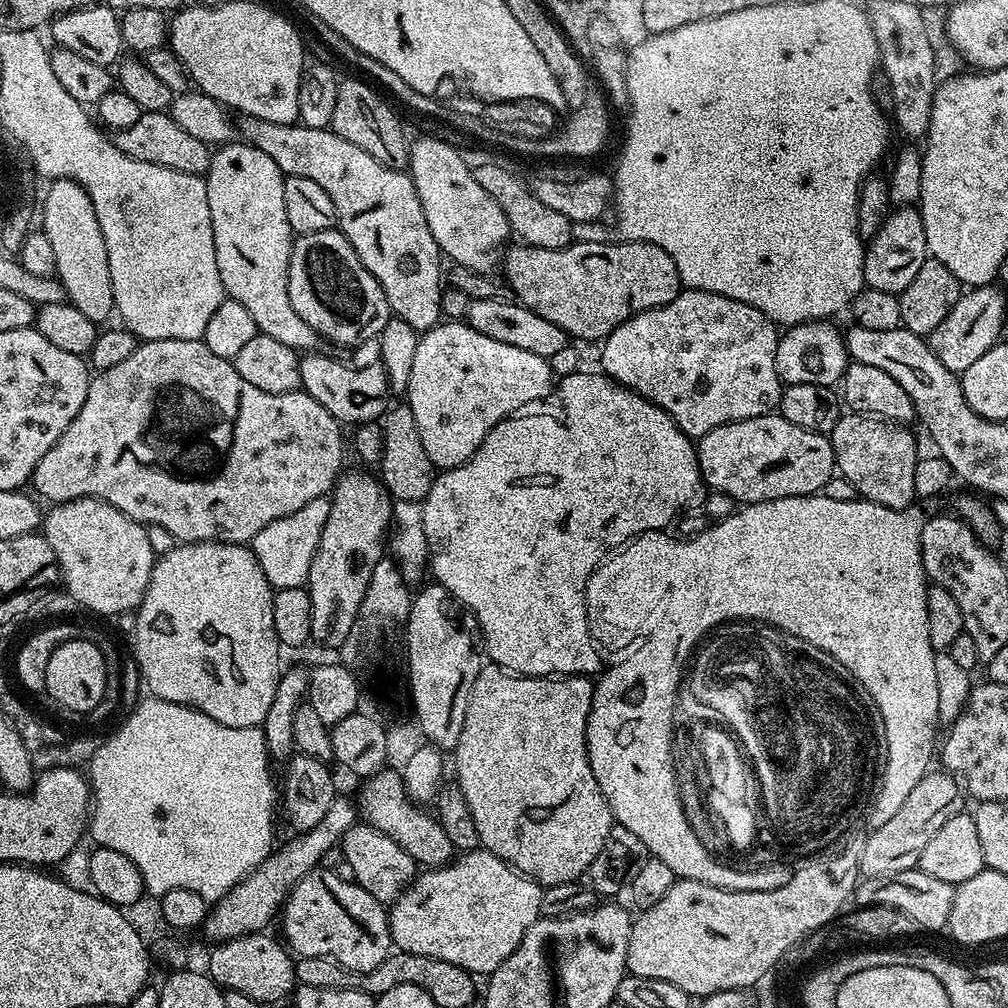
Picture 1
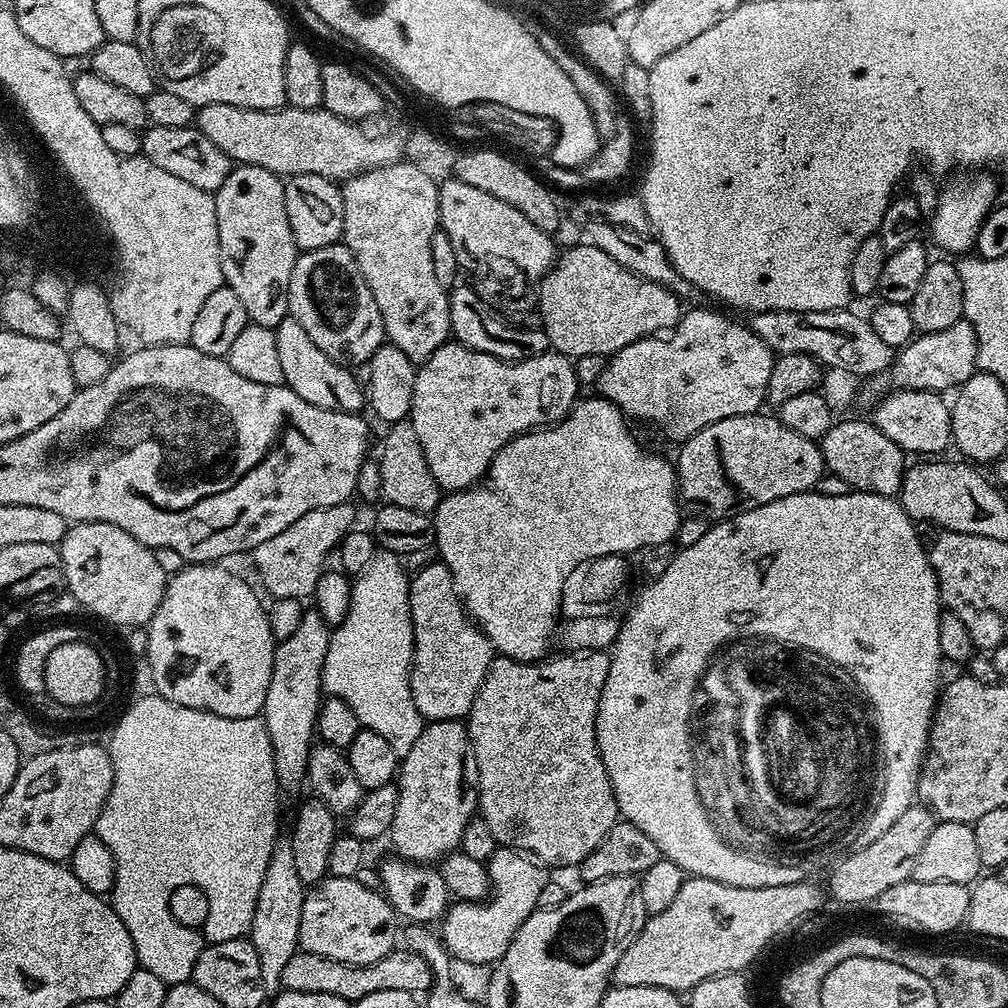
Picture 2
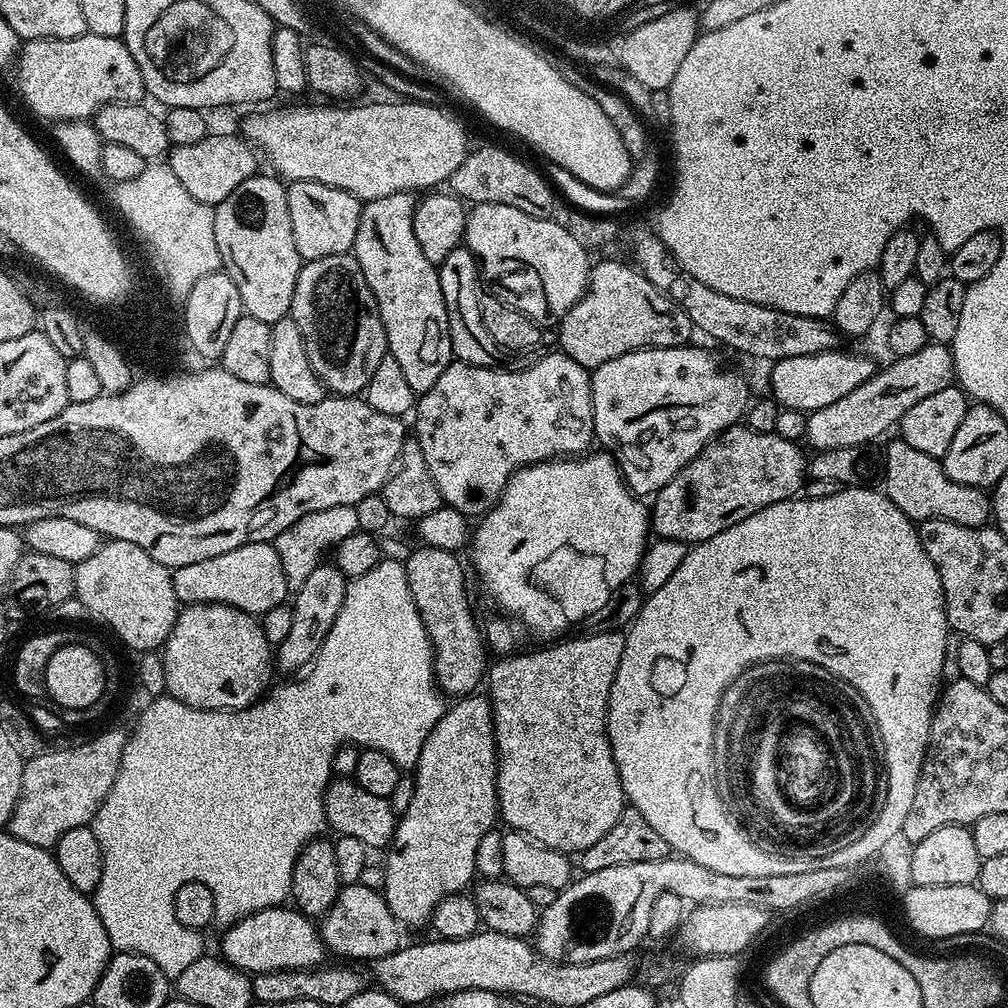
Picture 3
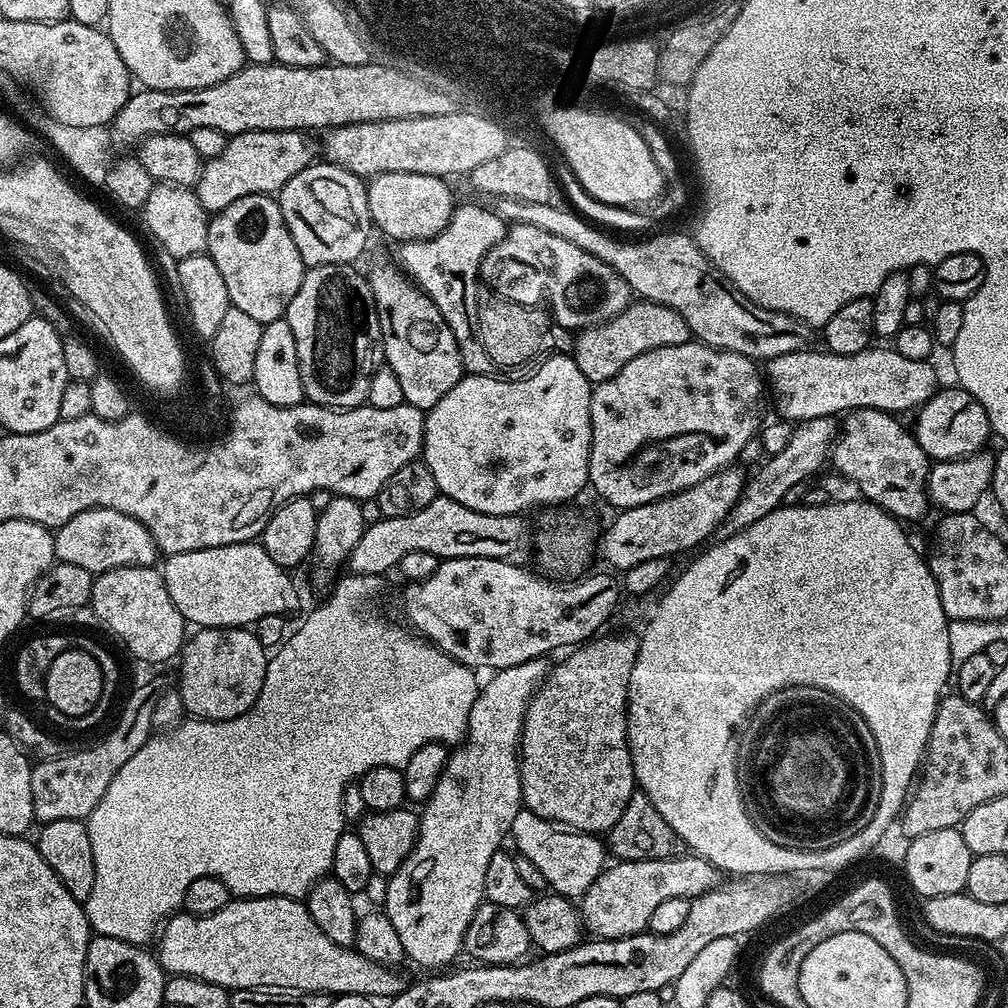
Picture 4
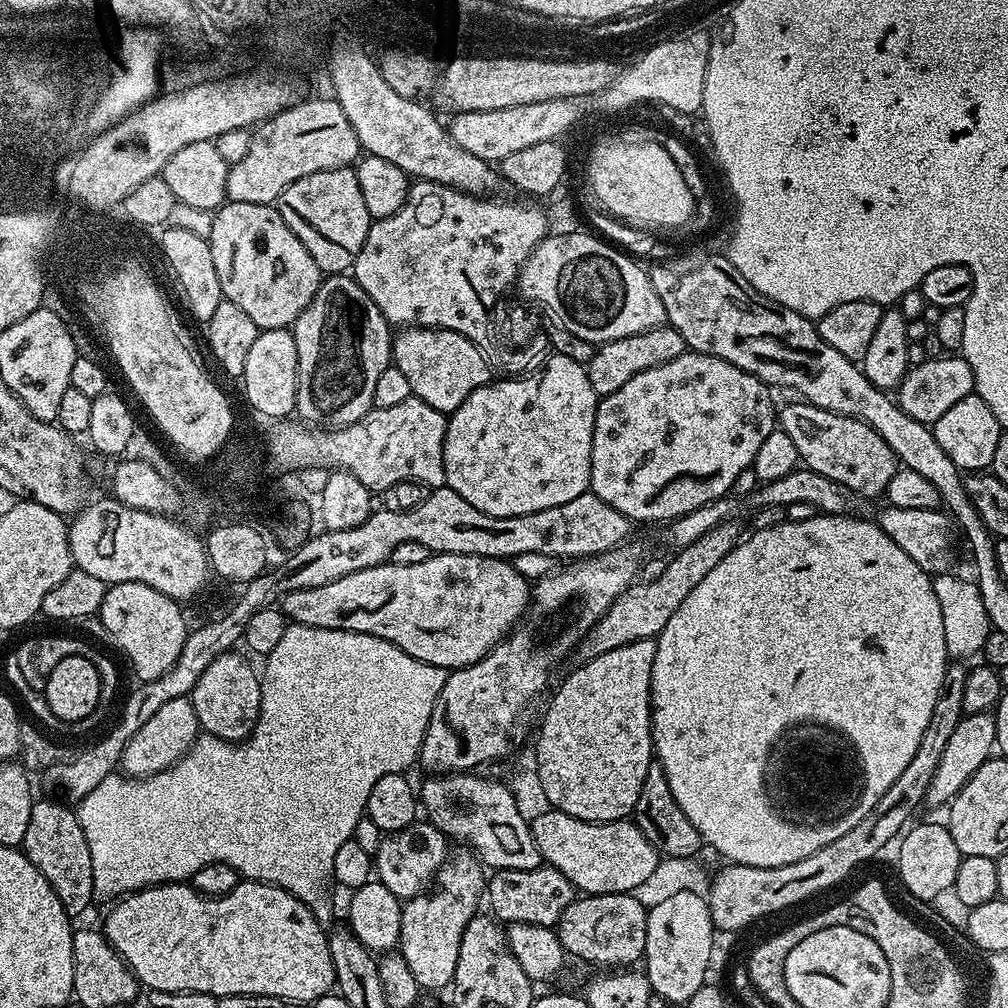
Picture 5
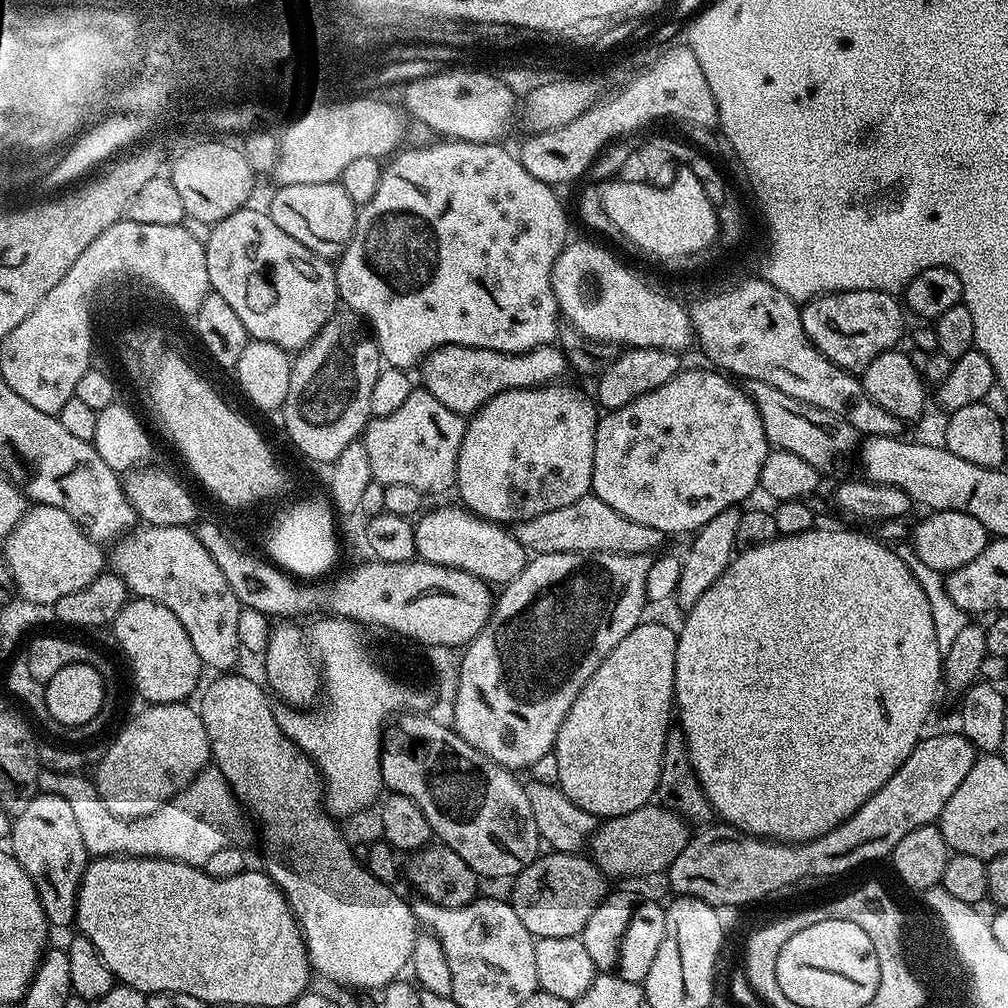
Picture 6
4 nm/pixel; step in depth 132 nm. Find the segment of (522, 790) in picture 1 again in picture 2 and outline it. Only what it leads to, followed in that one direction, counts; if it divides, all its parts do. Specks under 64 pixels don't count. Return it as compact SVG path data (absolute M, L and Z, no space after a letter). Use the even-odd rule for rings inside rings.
M584 652L581 656L556 656L522 664L497 655L466 717L470 756L476 759L479 819L490 826L497 845L515 848L545 866L578 866L618 823L616 795L596 741L596 715L611 655Z

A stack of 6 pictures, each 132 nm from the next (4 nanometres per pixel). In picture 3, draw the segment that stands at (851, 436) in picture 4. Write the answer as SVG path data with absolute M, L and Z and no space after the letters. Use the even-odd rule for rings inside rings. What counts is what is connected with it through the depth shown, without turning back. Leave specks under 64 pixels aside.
M903 438L895 439L889 442L884 452L882 491L909 520L921 522L944 519L958 526L972 528L983 528L992 520L992 502L985 489L954 482L945 474L943 463L937 457L914 450L914 446L910 446Z

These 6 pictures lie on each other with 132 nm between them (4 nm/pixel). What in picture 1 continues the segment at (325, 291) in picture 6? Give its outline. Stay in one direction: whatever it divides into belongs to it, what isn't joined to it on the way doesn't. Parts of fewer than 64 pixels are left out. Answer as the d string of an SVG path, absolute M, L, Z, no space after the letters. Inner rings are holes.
M229 142L219 145L208 157L208 171L204 176L204 185L206 186L206 198L210 206L210 222L214 230L214 254L218 262L218 274L222 278L222 286L225 293L231 299L237 300L242 306L246 306L246 310L254 318L256 330L259 335L269 336L282 342L282 346L292 346L300 354L311 354L321 347L322 337L318 335L314 329L308 328L306 322L302 322L302 318L298 318L298 310L294 310L294 306L290 306L290 294L288 293L288 267L290 266L290 254L292 253L292 241L294 233L290 222L286 218L286 194L284 193L284 181L286 177L284 171L278 166L278 162L274 162L266 154L262 154L262 150L252 148L243 142Z

